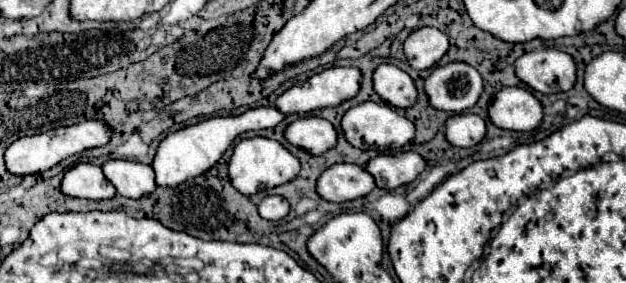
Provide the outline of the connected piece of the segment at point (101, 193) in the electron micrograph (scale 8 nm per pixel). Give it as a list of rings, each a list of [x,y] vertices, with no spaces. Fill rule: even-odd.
[[[79,163],[71,167],[63,181],[61,181],[61,193],[67,197],[83,197],[83,199],[111,199],[115,197],[115,187],[105,179],[101,167],[91,163]]]

